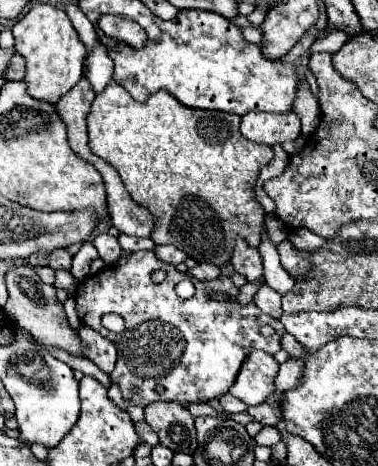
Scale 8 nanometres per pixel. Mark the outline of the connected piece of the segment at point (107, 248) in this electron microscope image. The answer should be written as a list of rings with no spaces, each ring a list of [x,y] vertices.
[[[109,233],[97,235],[97,237],[93,239],[93,245],[95,245],[95,249],[99,251],[99,257],[105,261],[105,265],[117,263],[117,259],[119,259],[121,253],[123,253],[117,237],[113,237],[113,235],[109,235]]]

